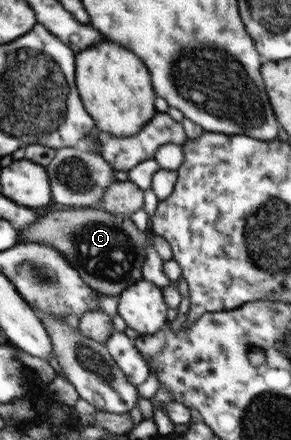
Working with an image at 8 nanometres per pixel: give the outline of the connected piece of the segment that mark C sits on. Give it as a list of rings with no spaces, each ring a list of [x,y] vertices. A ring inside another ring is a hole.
[[[94,207],[48,211],[44,213],[44,218],[26,230],[22,242],[26,240],[56,244],[56,252],[60,252],[78,270],[90,288],[109,296],[118,296],[130,285],[143,280],[142,265],[146,262],[146,247],[149,241],[152,243],[151,233],[140,231],[130,217]]]

